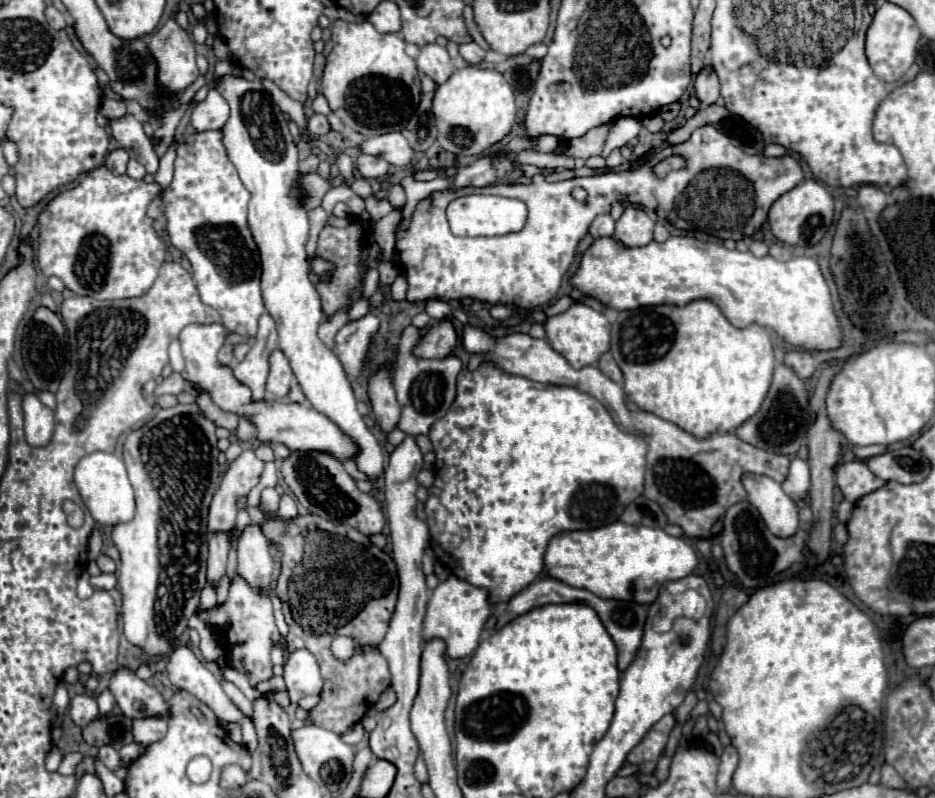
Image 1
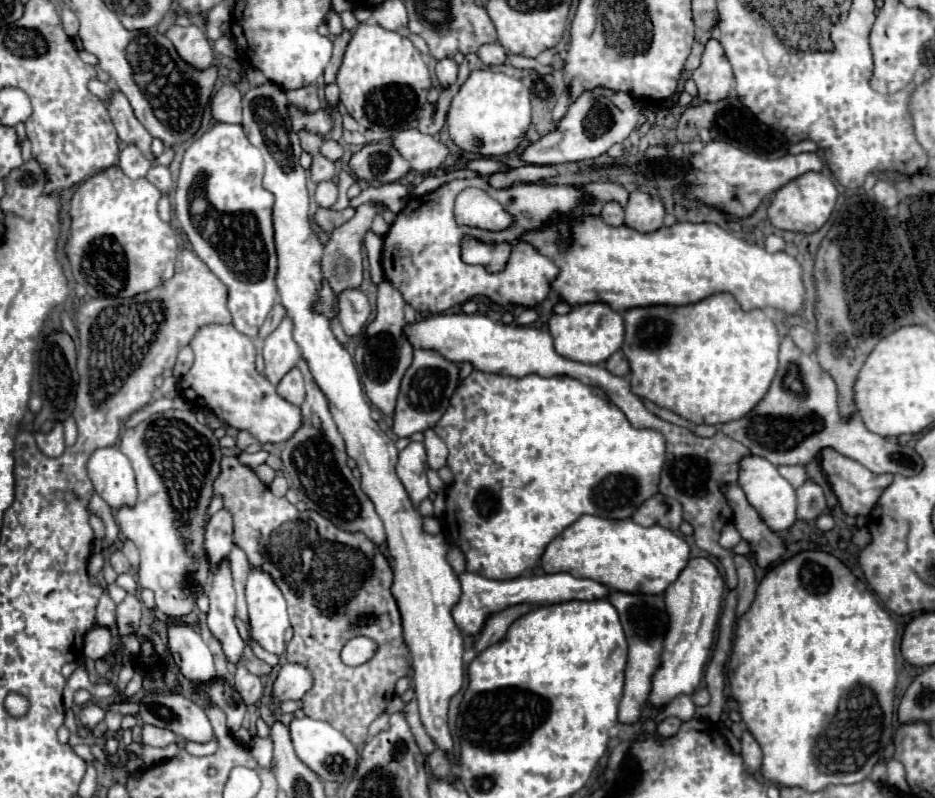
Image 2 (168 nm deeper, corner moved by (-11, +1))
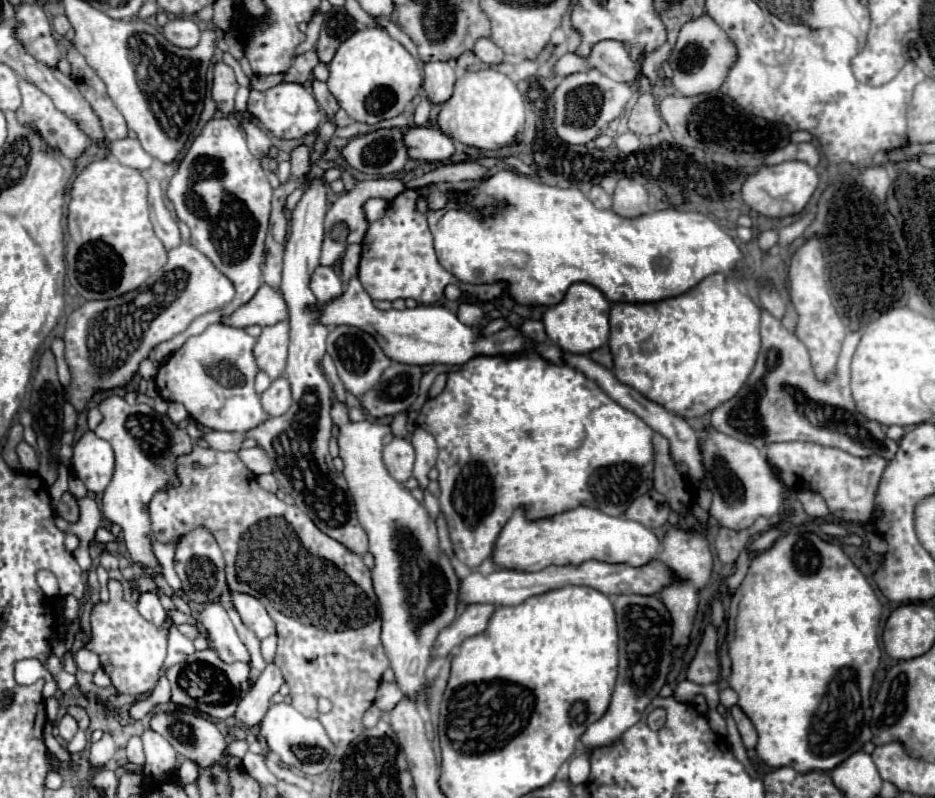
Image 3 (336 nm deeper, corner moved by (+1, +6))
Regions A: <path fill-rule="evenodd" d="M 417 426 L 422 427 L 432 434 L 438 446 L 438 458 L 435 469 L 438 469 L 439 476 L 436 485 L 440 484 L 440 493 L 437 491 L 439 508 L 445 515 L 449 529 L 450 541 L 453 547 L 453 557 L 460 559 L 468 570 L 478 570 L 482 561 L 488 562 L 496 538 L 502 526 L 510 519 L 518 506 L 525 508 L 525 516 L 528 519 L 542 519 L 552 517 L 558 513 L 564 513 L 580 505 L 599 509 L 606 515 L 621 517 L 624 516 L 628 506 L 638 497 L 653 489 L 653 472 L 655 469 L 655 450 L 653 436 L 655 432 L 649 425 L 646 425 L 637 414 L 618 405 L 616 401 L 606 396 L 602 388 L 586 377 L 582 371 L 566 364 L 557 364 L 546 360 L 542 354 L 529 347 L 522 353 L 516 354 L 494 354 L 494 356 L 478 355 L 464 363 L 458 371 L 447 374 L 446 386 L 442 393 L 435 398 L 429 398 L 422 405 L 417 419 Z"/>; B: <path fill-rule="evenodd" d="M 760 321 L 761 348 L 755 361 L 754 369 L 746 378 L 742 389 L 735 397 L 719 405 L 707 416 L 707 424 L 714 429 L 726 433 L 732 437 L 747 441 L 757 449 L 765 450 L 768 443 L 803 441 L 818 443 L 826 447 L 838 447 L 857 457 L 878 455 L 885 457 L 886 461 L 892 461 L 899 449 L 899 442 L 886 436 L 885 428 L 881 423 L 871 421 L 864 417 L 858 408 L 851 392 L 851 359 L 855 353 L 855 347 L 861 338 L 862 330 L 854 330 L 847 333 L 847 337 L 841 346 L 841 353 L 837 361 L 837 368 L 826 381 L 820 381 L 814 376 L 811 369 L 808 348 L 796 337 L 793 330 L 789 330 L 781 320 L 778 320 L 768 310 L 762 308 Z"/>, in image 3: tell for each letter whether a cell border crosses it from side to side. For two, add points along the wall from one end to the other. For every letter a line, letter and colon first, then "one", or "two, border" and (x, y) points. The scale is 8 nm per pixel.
A: one
B: one

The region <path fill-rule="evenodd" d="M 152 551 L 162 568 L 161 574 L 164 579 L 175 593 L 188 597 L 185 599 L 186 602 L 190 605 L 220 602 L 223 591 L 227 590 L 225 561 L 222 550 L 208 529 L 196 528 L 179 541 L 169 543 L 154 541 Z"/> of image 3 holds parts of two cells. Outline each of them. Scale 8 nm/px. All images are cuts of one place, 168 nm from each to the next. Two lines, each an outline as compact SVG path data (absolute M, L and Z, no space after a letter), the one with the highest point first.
M196 528L177 541L174 569L182 582L181 595L188 597L185 601L190 605L220 602L223 591L227 590L222 550L208 529Z
M177 541L169 543L152 542L152 551L154 557L158 561L158 565L162 568L161 574L166 579L168 585L172 587L177 594L181 593L182 582L180 582L174 569L174 556L177 547Z

